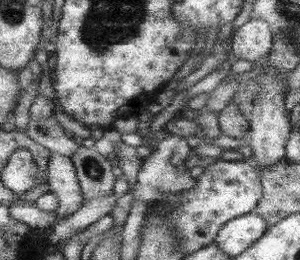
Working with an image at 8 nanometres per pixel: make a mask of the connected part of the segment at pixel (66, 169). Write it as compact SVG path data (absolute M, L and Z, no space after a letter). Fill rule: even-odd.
M53 151L49 161L49 184L51 190L59 195L61 206L56 211L57 218L51 218L49 222L71 216L83 206L86 196L78 174L76 164L71 157Z

